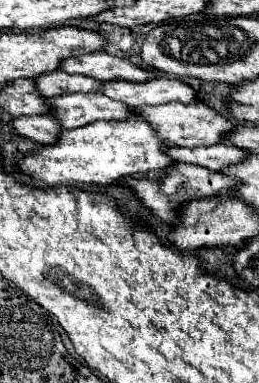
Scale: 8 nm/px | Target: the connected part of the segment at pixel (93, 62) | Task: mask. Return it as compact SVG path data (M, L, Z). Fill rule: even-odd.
M105 52L85 54L77 58L63 58L59 62L59 70L67 74L83 74L95 80L125 80L125 82L145 82L155 78L153 72L147 72L129 60L109 56Z

